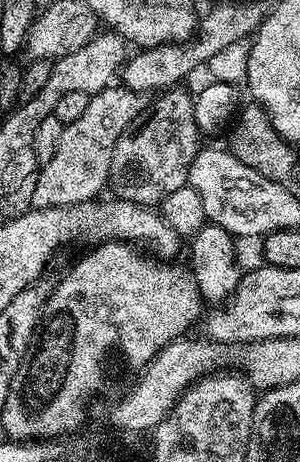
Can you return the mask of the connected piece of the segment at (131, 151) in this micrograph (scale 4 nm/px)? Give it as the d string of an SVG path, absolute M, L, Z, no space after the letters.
M181 88L164 90L158 96L161 98L154 103L153 110L150 113L148 110L139 124L119 139L111 159L109 185L120 200L157 207L163 199L167 199L167 195L171 195L171 191L179 191L179 187L187 184L191 163L203 148L203 135L195 123L194 94Z

